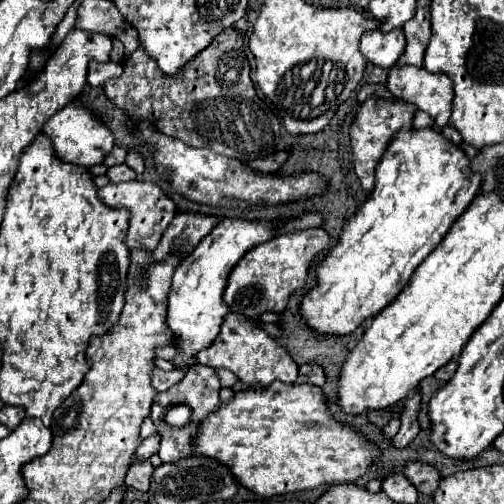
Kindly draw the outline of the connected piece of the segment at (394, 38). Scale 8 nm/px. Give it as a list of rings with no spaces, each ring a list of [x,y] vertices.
[[[400,28],[388,34],[374,30],[364,34],[360,40],[360,52],[364,54],[364,58],[380,68],[392,68],[400,54],[404,52],[404,46],[406,40]]]

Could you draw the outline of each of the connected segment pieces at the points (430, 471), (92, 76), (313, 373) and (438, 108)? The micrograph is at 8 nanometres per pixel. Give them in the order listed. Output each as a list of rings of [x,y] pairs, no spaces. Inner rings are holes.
[[[408,462],[404,468],[404,476],[416,486],[416,490],[424,496],[434,496],[440,482],[440,472],[432,464],[424,462]]]
[[[94,62],[94,64],[90,64],[90,68],[88,68],[88,84],[98,88],[98,86],[102,86],[102,84],[108,82],[108,80],[118,78],[122,72],[124,72],[124,70],[122,70],[122,64],[114,64],[114,62],[98,64],[98,62]]]
[[[302,364],[300,366],[300,374],[298,374],[298,384],[314,384],[314,386],[324,386],[326,376],[324,370],[318,364]]]
[[[394,66],[388,74],[386,88],[396,98],[428,112],[438,128],[448,124],[452,84],[446,74],[432,74],[414,66]]]

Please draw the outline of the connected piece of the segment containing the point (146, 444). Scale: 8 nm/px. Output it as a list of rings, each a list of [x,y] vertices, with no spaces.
[[[158,434],[142,440],[142,444],[138,446],[138,450],[136,450],[136,454],[132,456],[132,460],[146,460],[146,458],[150,458],[152,454],[156,454],[156,452],[158,452],[158,442],[160,442],[160,436],[158,436]]]

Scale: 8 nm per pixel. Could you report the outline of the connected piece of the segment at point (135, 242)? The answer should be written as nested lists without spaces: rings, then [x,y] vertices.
[[[122,182],[122,184],[108,184],[98,190],[98,196],[112,208],[128,208],[130,210],[130,228],[126,236],[128,248],[146,248],[154,250],[162,238],[162,232],[168,228],[172,218],[176,216],[176,202],[168,198],[162,188],[154,182]]]

